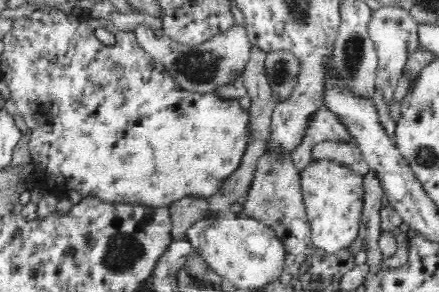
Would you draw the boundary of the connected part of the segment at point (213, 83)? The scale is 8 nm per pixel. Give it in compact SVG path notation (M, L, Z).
M236 22L224 32L208 37L205 42L190 46L172 40L164 34L157 37L153 30L144 25L137 27L134 32L139 45L172 75L181 88L201 94L215 94L219 87L235 85L237 81L242 81L242 73L251 57L251 47L254 46L249 41L243 25Z

